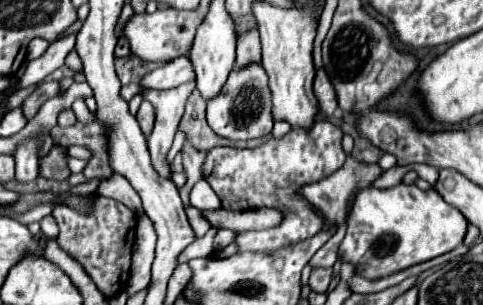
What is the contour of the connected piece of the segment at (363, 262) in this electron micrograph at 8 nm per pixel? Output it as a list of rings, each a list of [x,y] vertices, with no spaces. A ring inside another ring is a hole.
[[[405,183],[389,189],[369,187],[361,189],[355,197],[339,255],[343,255],[343,261],[355,265],[357,275],[381,279],[453,251],[465,239],[467,225],[463,213],[453,205],[447,205],[435,189],[421,191],[419,187]]]

